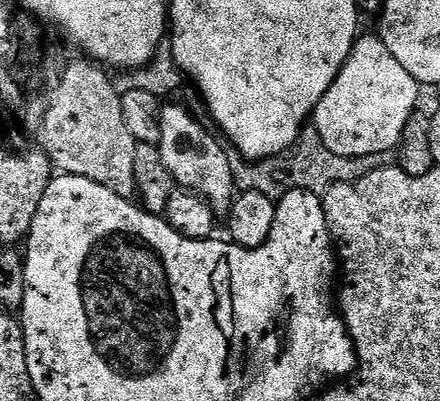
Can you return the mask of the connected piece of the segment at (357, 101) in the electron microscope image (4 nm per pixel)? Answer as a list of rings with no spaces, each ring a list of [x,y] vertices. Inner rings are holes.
[[[359,35],[342,72],[319,101],[312,117],[322,142],[338,156],[391,153],[399,145],[406,122],[416,112],[421,87],[390,55],[379,35]]]

